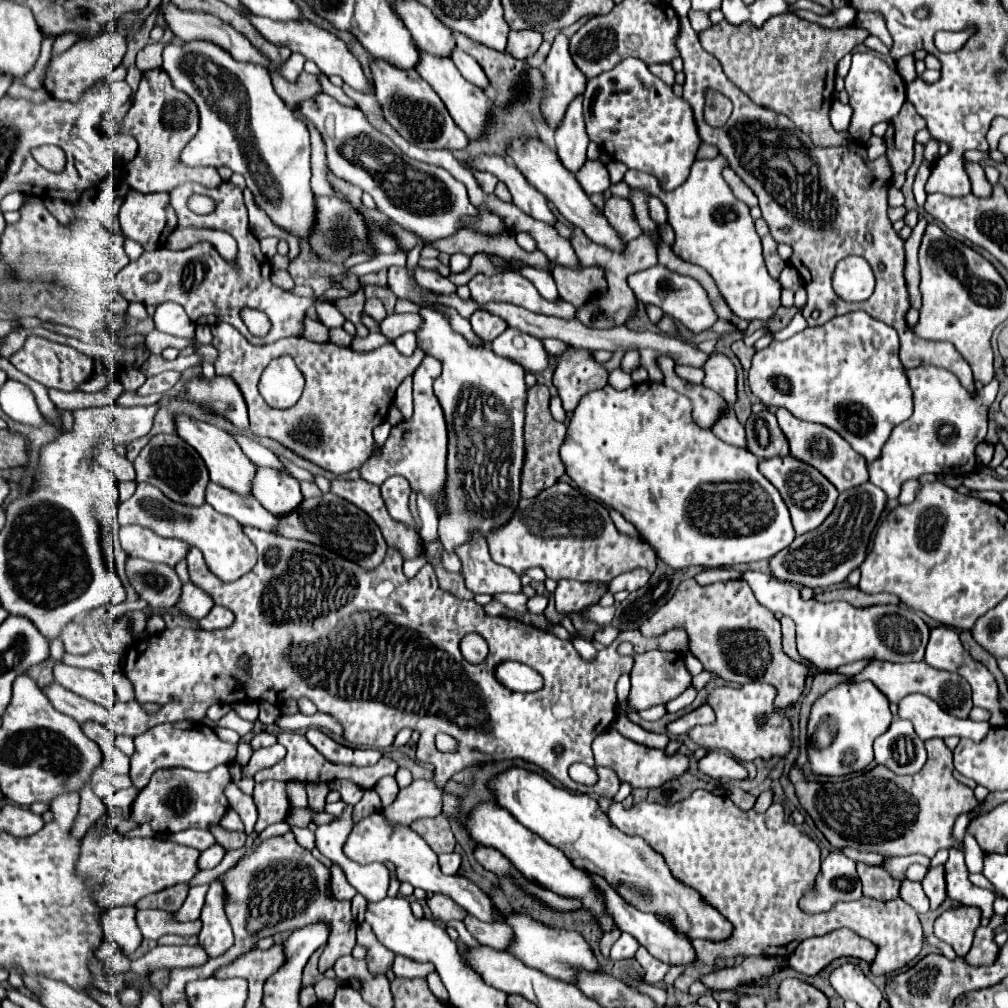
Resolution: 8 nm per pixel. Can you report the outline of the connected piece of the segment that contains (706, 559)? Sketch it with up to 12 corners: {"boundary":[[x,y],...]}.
{"boundary":[[658,382],[606,384],[560,448],[680,570],[796,532],[746,448]]}

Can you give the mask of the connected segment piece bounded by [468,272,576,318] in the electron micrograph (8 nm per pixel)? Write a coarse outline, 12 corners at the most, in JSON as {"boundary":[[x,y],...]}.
{"boundary":[[518,272],[474,276],[478,304],[512,302],[530,312],[574,318],[564,300],[544,300]]}

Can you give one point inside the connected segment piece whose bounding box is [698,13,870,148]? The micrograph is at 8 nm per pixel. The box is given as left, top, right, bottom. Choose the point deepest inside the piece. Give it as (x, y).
(788, 64)

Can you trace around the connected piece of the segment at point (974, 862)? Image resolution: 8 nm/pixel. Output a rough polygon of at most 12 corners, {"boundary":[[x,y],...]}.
{"boundary":[[964,834],[966,866],[970,872],[982,872],[984,852],[972,834]]}

